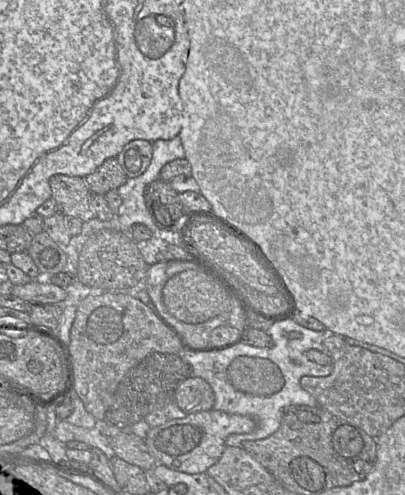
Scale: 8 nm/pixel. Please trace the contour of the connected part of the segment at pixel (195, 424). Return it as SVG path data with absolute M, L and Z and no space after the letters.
M211 409L167 420L160 426L150 428L144 440L157 464L187 474L206 474L207 469L222 455L229 435L251 433L256 429L256 420L249 416Z

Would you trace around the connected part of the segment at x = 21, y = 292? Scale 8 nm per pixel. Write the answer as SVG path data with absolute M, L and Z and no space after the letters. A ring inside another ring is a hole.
M47 278L32 279L25 285L14 285L11 294L28 304L61 304L66 298L66 289L56 286Z

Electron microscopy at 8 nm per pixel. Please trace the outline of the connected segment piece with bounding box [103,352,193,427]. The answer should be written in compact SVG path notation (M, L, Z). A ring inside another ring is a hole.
M150 352L131 367L121 378L106 410L103 421L117 427L132 427L156 410L164 409L175 401L177 388L192 375L192 367L178 354Z

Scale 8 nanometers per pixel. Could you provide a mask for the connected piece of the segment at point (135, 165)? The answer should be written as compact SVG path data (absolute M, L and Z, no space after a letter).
M136 139L127 143L117 160L128 178L142 175L150 165L153 155L153 147L149 141Z

